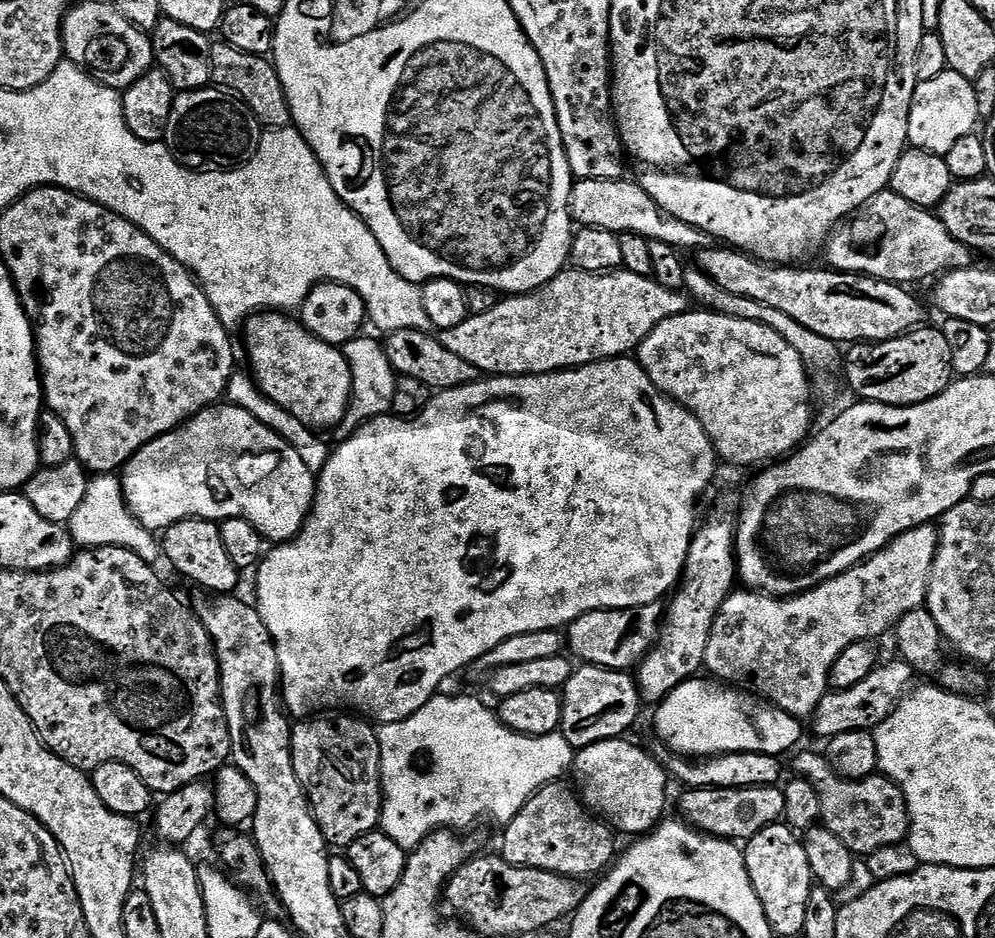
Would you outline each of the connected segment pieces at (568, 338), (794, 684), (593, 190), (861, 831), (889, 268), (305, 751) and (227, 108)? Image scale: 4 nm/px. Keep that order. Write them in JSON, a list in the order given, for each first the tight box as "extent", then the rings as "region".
[{"extent":[438,270,689,376],"region":[[[565,270],[538,290],[497,299],[496,305],[486,310],[486,314],[469,314],[465,320],[458,322],[458,326],[450,326],[450,330],[440,332],[438,339],[446,350],[458,354],[458,358],[470,362],[470,366],[482,374],[537,376],[635,353],[654,326],[666,322],[666,318],[671,316],[680,316],[689,308],[689,297],[683,291],[672,292],[651,276],[639,276],[623,270],[602,273]]]},{"extent":[704,523,939,717],"region":[[[935,523],[914,526],[853,568],[847,568],[842,574],[796,596],[767,596],[755,590],[733,590],[722,602],[712,623],[710,638],[706,642],[704,668],[712,671],[709,673],[717,681],[743,688],[745,692],[786,710],[791,716],[811,717],[818,702],[830,691],[828,671],[834,658],[838,658],[850,642],[876,640],[883,632],[891,633],[907,612],[925,607],[939,537]]]},{"extent":[569,178,713,250],"region":[[[621,178],[588,179],[577,181],[572,188],[569,208],[573,221],[581,227],[606,229],[608,232],[622,233],[634,232],[643,236],[645,240],[666,242],[671,248],[685,250],[699,250],[713,247],[712,237],[707,236],[702,230],[674,218],[674,214],[666,214],[650,194],[646,194],[637,181]]]},{"extent":[792,751,908,858],"region":[[[797,751],[792,768],[801,780],[809,780],[818,790],[818,802],[822,802],[820,820],[857,857],[865,858],[884,846],[902,844],[908,838],[908,807],[906,798],[894,781],[883,774],[873,774],[861,780],[844,780],[828,765],[827,755]]]},{"extent":[827,190,974,286],"region":[[[891,190],[879,192],[848,219],[840,221],[828,237],[827,252],[829,269],[837,272],[854,272],[857,276],[872,276],[876,280],[888,280],[901,286],[913,286],[912,284],[918,283],[919,280],[931,281],[954,268],[971,268],[974,264],[973,249],[954,239],[939,215],[933,214],[927,208],[919,208],[906,202],[906,198]]]},{"extent":[292,714,384,850],"region":[[[317,714],[297,719],[292,724],[292,765],[294,766],[294,774],[298,774],[298,782],[306,794],[308,805],[312,807],[314,818],[324,835],[324,841],[336,850],[346,850],[350,846],[350,842],[354,842],[362,834],[375,832],[380,828],[380,816],[384,812],[384,787],[380,781],[380,743],[376,737],[377,729],[375,727],[371,728],[371,726],[373,727],[367,719],[356,714]]]},{"extent":[162,86,262,170],"region":[[[209,86],[195,88],[192,92],[176,92],[172,97],[172,109],[168,125],[164,128],[162,143],[171,150],[173,158],[186,168],[197,170],[220,170],[225,166],[236,166],[256,151],[262,135],[262,125],[247,106],[223,88]]]}]

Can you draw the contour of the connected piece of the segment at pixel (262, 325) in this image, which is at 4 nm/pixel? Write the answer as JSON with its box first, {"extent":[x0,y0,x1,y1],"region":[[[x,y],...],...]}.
{"extent":[244,310,352,429],"region":[[[269,310],[244,321],[244,348],[252,363],[251,375],[266,398],[294,414],[307,428],[335,429],[352,397],[350,366],[337,345],[322,342],[305,330],[299,319],[288,316],[280,310]]]}

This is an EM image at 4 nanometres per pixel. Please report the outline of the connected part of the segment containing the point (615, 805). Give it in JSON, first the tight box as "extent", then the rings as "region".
{"extent":[574,738,670,834],"region":[[[628,738],[603,740],[579,749],[574,756],[575,772],[575,787],[584,807],[607,821],[617,833],[647,834],[661,823],[670,777],[659,759],[631,744]]]}

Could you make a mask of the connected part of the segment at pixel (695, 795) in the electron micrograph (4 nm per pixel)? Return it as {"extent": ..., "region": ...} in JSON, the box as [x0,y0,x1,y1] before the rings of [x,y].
{"extent":[679,786,784,842],"region":[[[780,786],[749,788],[688,788],[680,796],[679,815],[691,827],[733,842],[747,842],[766,826],[784,820],[784,789]]]}

